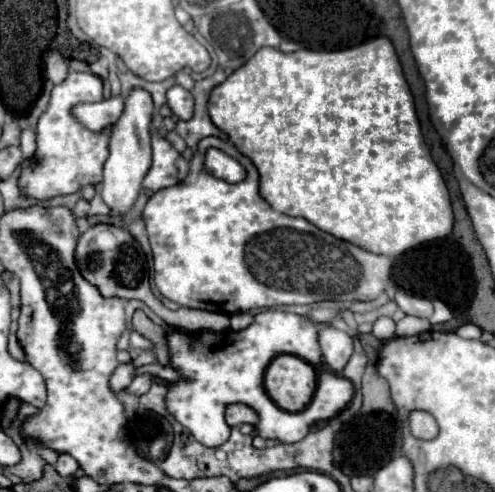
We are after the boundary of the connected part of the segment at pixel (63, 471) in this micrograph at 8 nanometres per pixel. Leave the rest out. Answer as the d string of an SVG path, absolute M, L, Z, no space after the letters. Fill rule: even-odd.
M59 454L55 470L59 472L59 476L73 476L79 470L79 464L69 454Z

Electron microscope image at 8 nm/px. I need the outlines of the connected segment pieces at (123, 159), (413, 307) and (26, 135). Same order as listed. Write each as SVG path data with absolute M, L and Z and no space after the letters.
M137 88L133 90L127 100L125 100L125 110L121 118L117 120L111 142L109 142L109 158L105 162L105 176L103 176L103 202L111 208L111 214L125 216L133 204L137 202L141 182L149 170L151 164L151 138L149 138L149 128L151 128L151 114L153 114L153 100L149 92Z
M397 292L395 302L405 314L411 314L411 316L429 318L433 314L433 304L427 298L417 298L417 296L409 296L405 292Z
M31 128L21 130L21 152L25 158L31 158L35 152L35 132Z

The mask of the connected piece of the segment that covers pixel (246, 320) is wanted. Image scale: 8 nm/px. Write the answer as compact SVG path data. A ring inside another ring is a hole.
M243 312L243 314L233 314L233 316L231 316L231 330L235 330L235 332L245 330L247 326L251 326L251 322L253 322L253 316L247 314L247 312Z

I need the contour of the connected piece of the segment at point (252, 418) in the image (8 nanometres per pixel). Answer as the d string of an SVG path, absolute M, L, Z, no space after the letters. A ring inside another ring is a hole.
M229 404L225 410L225 420L229 426L239 426L239 424L257 424L259 416L253 408L249 408L247 404Z

